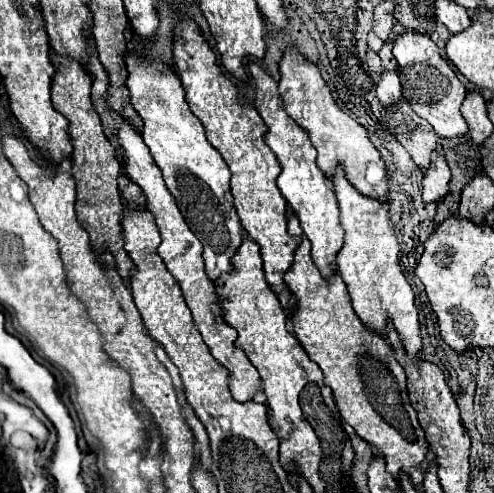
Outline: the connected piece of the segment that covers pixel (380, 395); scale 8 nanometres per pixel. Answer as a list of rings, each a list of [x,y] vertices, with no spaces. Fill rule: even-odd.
[[[292,210],[288,212],[288,234],[300,238],[294,262],[284,274],[290,294],[296,298],[290,316],[296,338],[308,352],[310,360],[322,368],[324,382],[332,388],[332,396],[344,420],[360,438],[376,446],[376,450],[386,458],[388,472],[392,476],[398,476],[400,470],[410,472],[412,466],[424,462],[428,442],[416,418],[416,410],[408,400],[406,374],[398,364],[392,346],[356,316],[340,274],[336,272],[328,280],[320,274],[310,256],[310,240],[304,236],[300,220]]]

